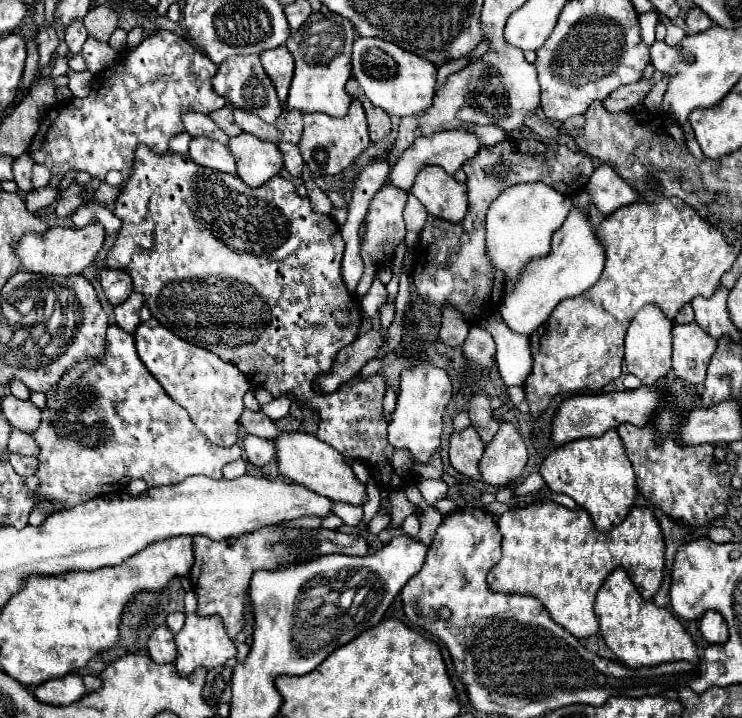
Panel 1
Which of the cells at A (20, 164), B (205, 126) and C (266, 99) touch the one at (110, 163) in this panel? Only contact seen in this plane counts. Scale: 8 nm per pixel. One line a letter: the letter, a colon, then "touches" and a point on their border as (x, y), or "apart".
A: touches (31, 157)
B: touches (191, 111)
C: touches (214, 89)

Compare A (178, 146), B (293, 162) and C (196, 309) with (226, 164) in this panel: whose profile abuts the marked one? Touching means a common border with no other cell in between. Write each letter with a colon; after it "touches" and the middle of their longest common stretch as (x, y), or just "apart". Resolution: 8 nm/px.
A: touches (188, 146)
B: apart
C: touches (209, 167)

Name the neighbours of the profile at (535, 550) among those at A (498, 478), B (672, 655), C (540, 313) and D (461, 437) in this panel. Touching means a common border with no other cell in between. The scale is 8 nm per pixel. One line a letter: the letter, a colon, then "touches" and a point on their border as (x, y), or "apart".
A: apart
B: touches (602, 583)
C: apart
D: apart

